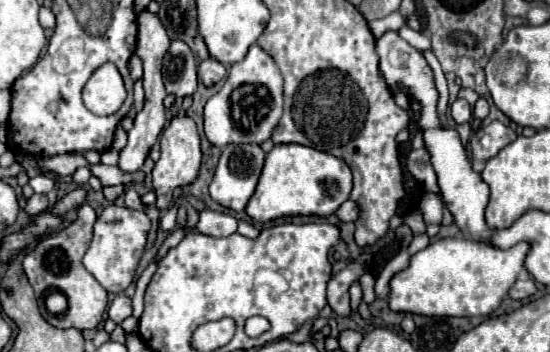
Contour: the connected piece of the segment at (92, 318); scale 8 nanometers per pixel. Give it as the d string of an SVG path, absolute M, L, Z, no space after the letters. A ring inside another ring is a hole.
M85 204L85 206L79 208L77 214L79 214L79 218L77 218L75 224L49 234L49 238L43 236L37 242L37 246L27 252L27 256L23 260L23 268L25 268L25 274L29 278L29 284L35 290L37 304L39 304L43 318L55 328L61 328L61 330L77 328L77 330L83 332L83 330L93 330L93 328L99 326L99 322L103 320L103 314L107 312L107 306L109 306L109 298L107 298L109 294L81 262L83 254L87 252L91 238L93 238L95 210ZM53 290L61 290L67 296L67 302L69 302L67 312L61 314L61 316L49 314L47 308L45 308L45 296L49 296Z

